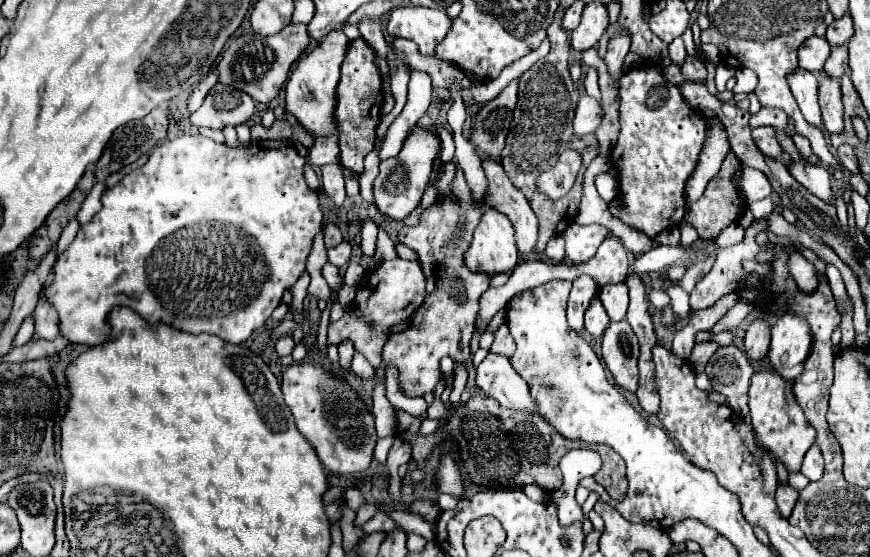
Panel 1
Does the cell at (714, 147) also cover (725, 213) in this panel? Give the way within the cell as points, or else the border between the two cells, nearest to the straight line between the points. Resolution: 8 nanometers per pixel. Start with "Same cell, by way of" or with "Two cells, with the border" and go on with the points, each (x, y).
Two cells, with the border (687, 203), (696, 202), (703, 196), (709, 180), (718, 174), (726, 155), (730, 151)

